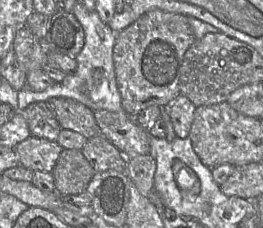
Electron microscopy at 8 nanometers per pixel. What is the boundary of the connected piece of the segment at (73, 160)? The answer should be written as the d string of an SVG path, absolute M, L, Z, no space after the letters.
M63 149L52 170L55 192L61 196L83 193L94 169L79 149Z

